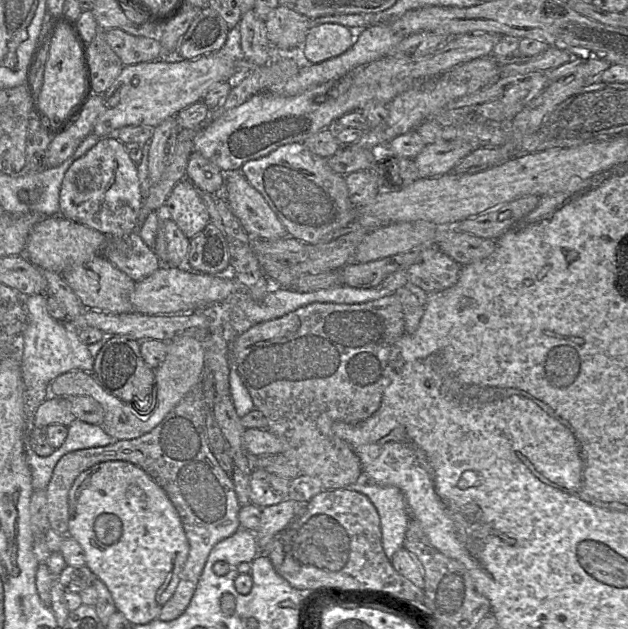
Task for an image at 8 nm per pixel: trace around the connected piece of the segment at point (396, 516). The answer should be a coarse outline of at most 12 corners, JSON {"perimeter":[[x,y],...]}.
{"perimeter":[[365,477],[345,488],[365,495],[380,517],[391,561],[410,520],[404,494]]}

